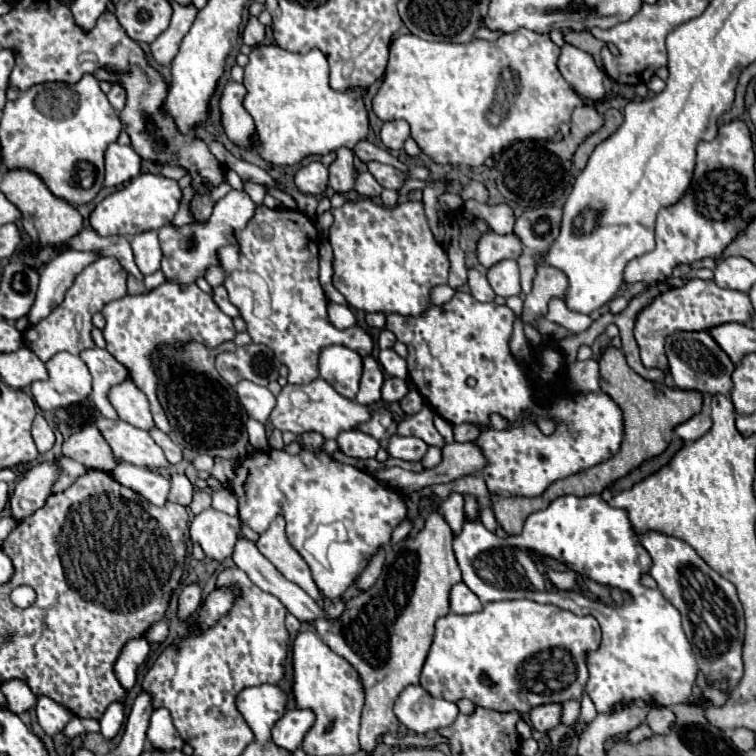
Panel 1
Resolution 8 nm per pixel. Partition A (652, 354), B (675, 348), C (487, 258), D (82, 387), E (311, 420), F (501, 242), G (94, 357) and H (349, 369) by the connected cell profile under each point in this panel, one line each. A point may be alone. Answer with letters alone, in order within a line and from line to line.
A
B
C F
D
E
G
H

